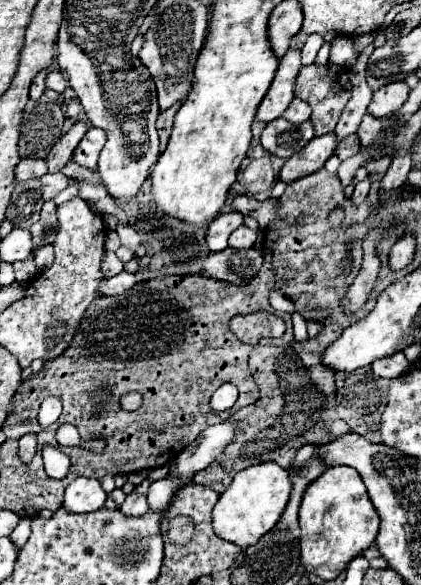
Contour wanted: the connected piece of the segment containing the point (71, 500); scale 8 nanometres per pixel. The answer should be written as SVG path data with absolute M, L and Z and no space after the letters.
M77 477L65 489L65 503L63 507L71 513L91 513L103 507L107 493L103 491L101 483L93 477Z

